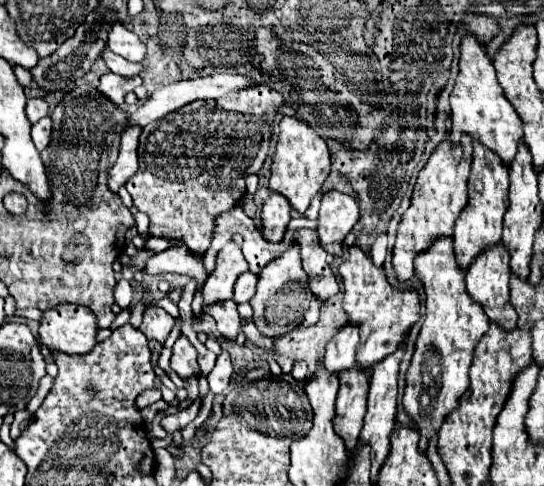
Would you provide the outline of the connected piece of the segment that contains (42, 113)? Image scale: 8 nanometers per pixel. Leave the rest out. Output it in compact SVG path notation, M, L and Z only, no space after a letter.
M32 97L32 99L28 99L28 103L26 103L26 115L28 115L30 123L36 123L38 119L46 117L48 113L50 113L50 109L48 109L48 103L44 101L44 97Z

